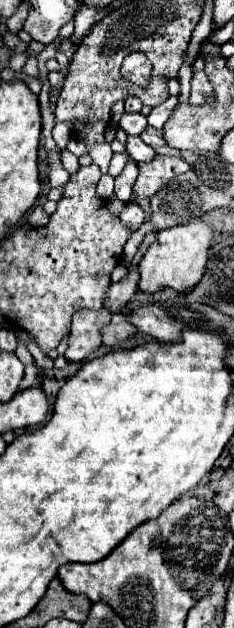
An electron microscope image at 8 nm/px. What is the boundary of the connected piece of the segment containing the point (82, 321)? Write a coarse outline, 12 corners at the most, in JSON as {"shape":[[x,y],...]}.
{"shape":[[79,310],[73,316],[69,362],[85,362],[101,348],[109,310]]}

